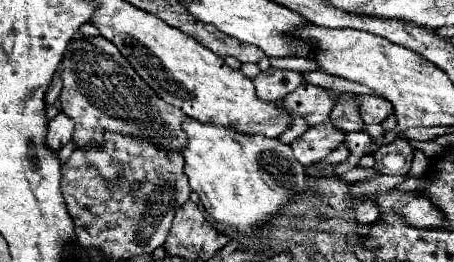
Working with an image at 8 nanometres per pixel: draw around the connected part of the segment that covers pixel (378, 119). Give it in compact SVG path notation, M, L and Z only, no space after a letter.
M353 95L359 103L359 115L363 123L383 123L389 115L393 115L393 105L377 95Z

